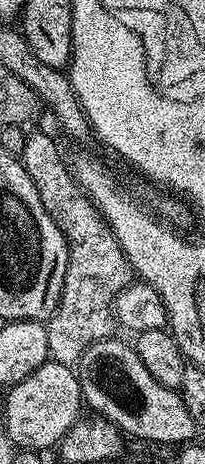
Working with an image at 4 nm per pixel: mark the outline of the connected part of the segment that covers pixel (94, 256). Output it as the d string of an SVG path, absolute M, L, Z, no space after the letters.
M30 133L27 136L24 147L20 151L20 160L32 183L36 183L36 195L40 195L40 203L44 203L44 211L52 215L56 227L62 229L66 237L66 246L70 252L68 259L68 271L64 275L64 287L60 295L60 303L56 311L45 322L48 331L48 351L51 358L62 365L73 366L92 347L92 343L105 341L111 336L110 333L116 329L114 319L114 300L120 291L129 285L132 280L130 262L127 261L116 235L108 227L108 223L102 217L102 212L95 207L87 193L78 185L78 181L70 174L70 167L67 158L62 158L58 145L46 133Z

